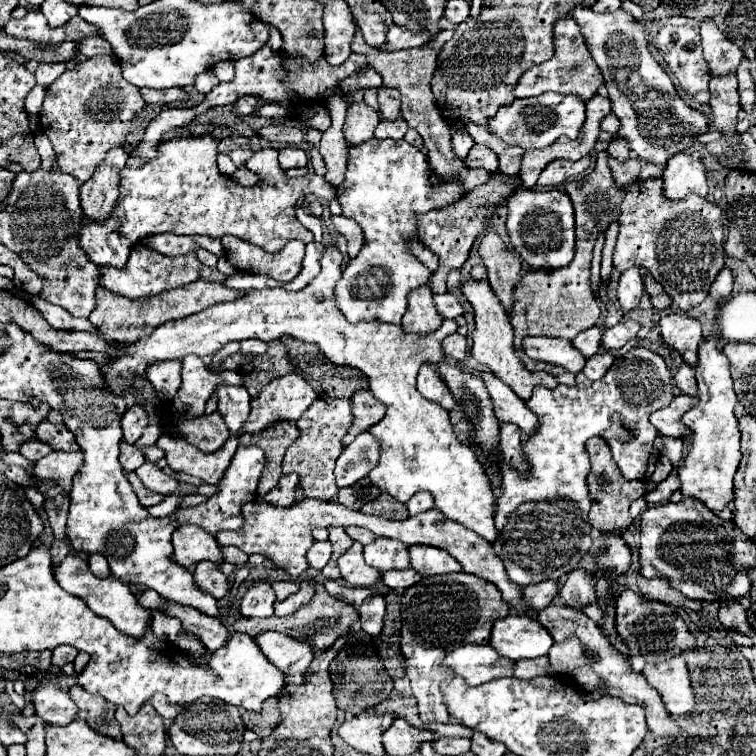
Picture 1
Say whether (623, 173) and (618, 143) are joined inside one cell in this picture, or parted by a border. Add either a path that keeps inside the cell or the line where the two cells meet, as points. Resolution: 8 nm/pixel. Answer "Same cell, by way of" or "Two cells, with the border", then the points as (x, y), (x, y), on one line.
Two cells, with the border (610, 157), (623, 163), (626, 162), (631, 156), (633, 156)

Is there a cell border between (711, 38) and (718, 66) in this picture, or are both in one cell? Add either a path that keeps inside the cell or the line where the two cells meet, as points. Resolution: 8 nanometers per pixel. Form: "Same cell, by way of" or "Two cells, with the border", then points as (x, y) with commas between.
Same cell, by way of (716, 52)

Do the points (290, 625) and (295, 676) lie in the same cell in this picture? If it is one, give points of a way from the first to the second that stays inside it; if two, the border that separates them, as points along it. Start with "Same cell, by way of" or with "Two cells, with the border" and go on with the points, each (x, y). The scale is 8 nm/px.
Two cells, with the border (255, 638), (259, 634), (263, 634), (263, 632), (280, 632), (285, 634), (285, 636), (290, 636), (292, 639), (306, 642), (311, 646), (314, 653)

